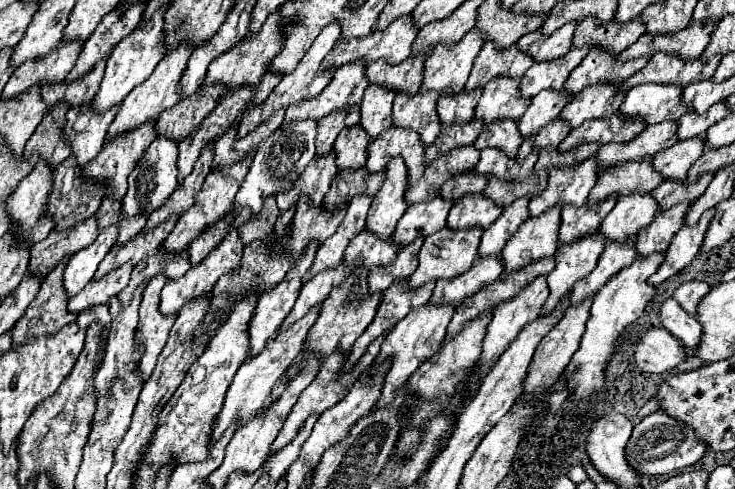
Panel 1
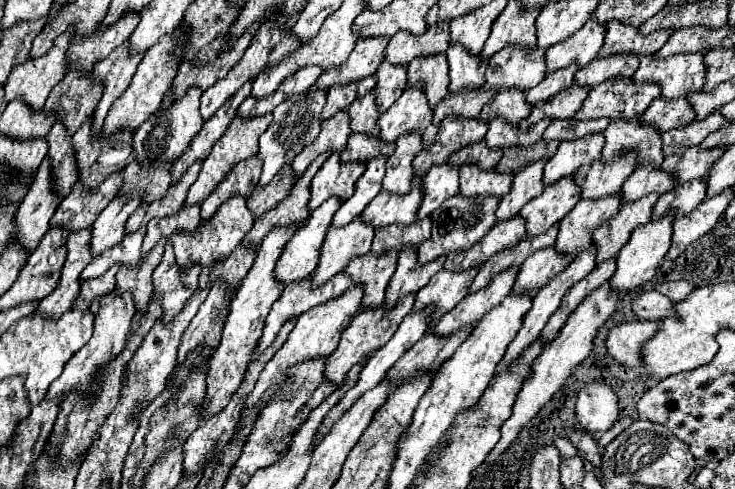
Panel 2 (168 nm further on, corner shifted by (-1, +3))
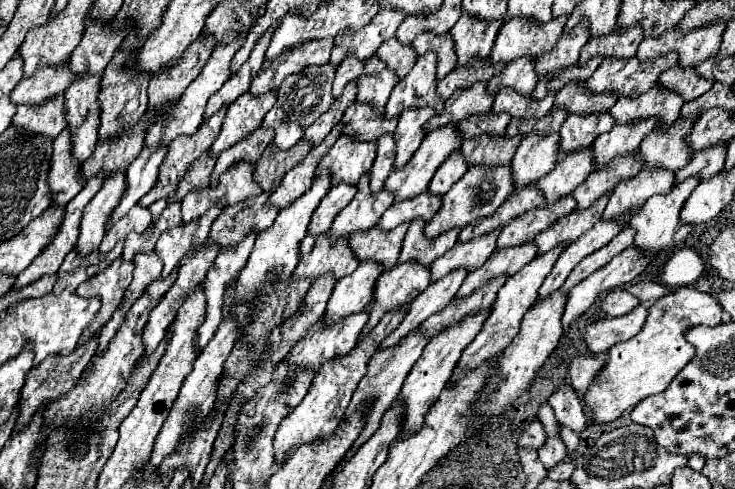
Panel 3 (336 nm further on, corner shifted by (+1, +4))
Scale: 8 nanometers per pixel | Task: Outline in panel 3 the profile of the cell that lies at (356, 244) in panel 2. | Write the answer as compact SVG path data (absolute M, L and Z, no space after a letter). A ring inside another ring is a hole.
M364 174L352 202L336 214L328 232L330 240L338 242L340 238L348 238L354 232L372 230L390 204L392 194L388 194L386 190L382 190L380 194L368 194L368 174Z

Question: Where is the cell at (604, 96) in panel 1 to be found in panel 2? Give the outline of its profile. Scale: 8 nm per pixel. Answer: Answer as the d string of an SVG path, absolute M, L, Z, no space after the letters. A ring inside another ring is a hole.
M622 53L622 55L610 55L594 59L594 63L588 63L586 67L578 69L574 75L574 81L578 85L598 85L608 79L616 77L632 77L638 69L638 55L636 53Z

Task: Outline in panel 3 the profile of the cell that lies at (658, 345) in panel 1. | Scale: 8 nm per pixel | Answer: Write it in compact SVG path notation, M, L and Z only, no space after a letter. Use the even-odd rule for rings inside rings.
M640 306L638 310L632 310L632 314L624 314L618 318L604 318L594 324L588 324L586 338L584 338L588 350L592 350L594 354L608 352L614 344L630 340L642 330L646 316L648 310Z

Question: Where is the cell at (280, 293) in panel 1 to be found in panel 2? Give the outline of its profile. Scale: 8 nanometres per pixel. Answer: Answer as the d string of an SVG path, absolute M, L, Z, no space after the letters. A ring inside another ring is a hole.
M328 199L316 211L310 213L310 219L294 233L294 237L286 243L284 253L276 263L276 277L282 283L300 281L310 275L318 265L318 251L322 249L322 239L332 223L334 211L338 211L342 203L338 199Z

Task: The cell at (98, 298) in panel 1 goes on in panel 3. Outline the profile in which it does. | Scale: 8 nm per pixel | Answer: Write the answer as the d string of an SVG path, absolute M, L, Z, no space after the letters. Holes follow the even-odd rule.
M134 206L126 218L122 218L116 226L112 226L110 232L106 232L106 236L104 236L98 252L100 254L108 254L116 246L118 240L124 240L130 232L142 234L150 226L150 222L152 222L152 216L150 216L148 208Z

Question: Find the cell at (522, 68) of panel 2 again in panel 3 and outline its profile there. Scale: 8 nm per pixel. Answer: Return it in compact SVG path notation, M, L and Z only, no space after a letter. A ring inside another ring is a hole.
M568 16L550 20L544 26L528 22L524 18L514 18L508 26L502 26L496 36L496 46L490 54L490 62L512 62L522 56L538 60L548 54L562 36L562 28Z

